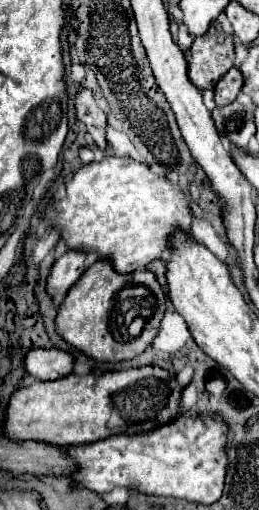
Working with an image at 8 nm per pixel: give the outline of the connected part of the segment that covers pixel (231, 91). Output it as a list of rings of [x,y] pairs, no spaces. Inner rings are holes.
[[[229,69],[229,73],[227,75],[223,75],[219,81],[217,81],[217,85],[215,85],[215,103],[219,105],[219,107],[223,107],[223,105],[227,105],[227,103],[233,103],[235,101],[235,97],[237,97],[237,93],[239,93],[239,89],[241,89],[241,85],[243,85],[243,77],[241,77],[241,71],[239,69]]]

